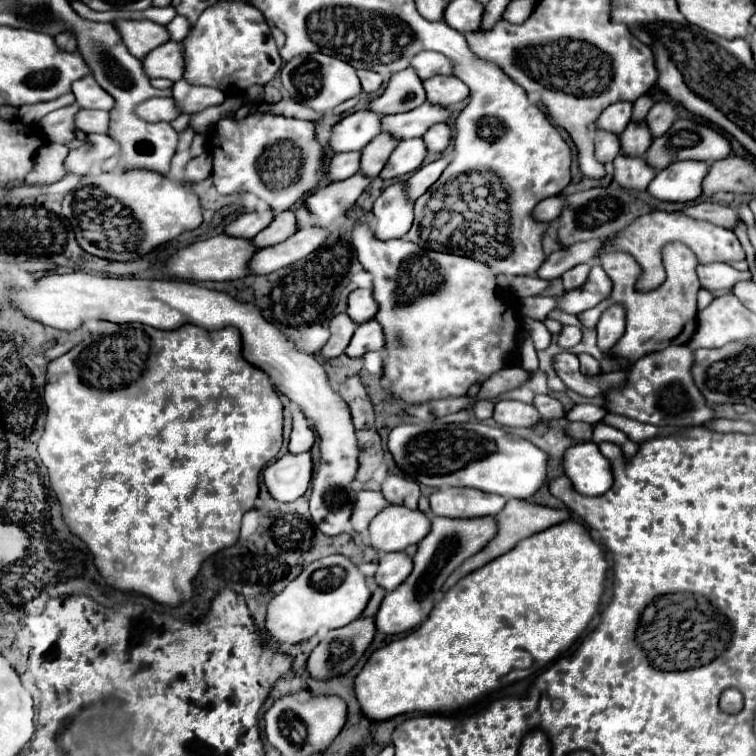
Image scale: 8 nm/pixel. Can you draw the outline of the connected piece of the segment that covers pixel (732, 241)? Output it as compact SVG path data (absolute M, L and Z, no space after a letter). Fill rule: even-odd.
M654 211L650 215L644 215L642 219L636 219L634 223L630 223L630 227L626 227L618 235L610 237L604 251L628 251L642 267L638 291L650 291L650 289L656 289L666 279L666 271L662 265L662 247L670 241L680 241L680 243L688 245L696 253L698 263L702 265L715 261L720 261L720 263L742 261L746 257L734 231L718 227L714 223L688 219L682 213L668 213L668 211Z

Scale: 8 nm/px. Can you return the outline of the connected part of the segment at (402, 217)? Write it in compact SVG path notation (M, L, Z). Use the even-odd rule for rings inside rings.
M396 181L384 189L384 193L374 203L374 217L376 227L374 233L378 239L396 239L404 237L414 219L414 201L408 199L406 181Z

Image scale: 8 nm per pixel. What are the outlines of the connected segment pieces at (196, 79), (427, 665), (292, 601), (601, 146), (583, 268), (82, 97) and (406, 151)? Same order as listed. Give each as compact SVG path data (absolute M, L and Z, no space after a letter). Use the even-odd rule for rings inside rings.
M220 1L208 7L180 41L184 47L184 75L192 85L206 85L226 91L246 91L252 85L266 85L282 67L282 57L270 35L264 15L246 3Z
M576 519L562 521L542 533L522 539L508 553L490 561L486 567L460 579L428 619L406 637L394 639L372 653L366 667L356 677L354 689L366 717L384 721L396 715L426 711L446 713L468 707L486 693L526 679L568 651L596 615L606 591L608 561Z
M330 555L310 563L288 587L268 603L266 633L278 643L308 641L322 627L338 629L362 615L370 599L370 589L358 567L344 555Z
M596 129L594 143L596 143L596 159L600 163L612 161L614 155L618 155L618 151L620 151L618 135L610 133L610 131L604 131L604 129Z
M580 263L572 269L568 269L564 275L562 275L562 281L564 281L564 289L574 289L574 287L580 287L584 281L586 281L586 275L590 271L590 265L588 263Z
M84 75L82 79L72 83L72 93L76 95L76 103L82 109L102 109L110 111L114 107L112 97L94 81L92 75Z
M422 137L404 139L398 143L394 153L390 155L386 167L380 171L382 179L396 179L406 173L416 171L426 157L426 143Z

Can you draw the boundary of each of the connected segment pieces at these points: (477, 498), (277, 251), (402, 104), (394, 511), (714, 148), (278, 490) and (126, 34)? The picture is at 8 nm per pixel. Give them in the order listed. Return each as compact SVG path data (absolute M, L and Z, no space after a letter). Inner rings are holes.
M466 487L438 489L430 495L430 507L434 515L450 519L472 519L496 515L506 505L506 499L500 495L474 491Z
M304 227L300 231L296 231L290 239L286 239L286 243L278 243L274 247L264 247L260 249L252 261L250 261L250 269L254 273L272 273L278 271L286 265L296 263L298 259L304 259L306 255L310 255L312 251L316 251L330 235L330 229L322 229L322 227Z
M408 67L400 73L394 73L386 91L370 103L368 109L378 111L380 115L390 113L406 113L426 101L426 93L422 87L422 79L416 69Z
M384 507L368 527L368 541L376 551L404 551L408 545L420 543L430 531L430 519L422 511L410 511L406 507Z
M678 119L662 137L656 137L650 151L646 151L646 159L652 167L662 169L678 159L698 159L698 161L718 161L730 155L730 141L712 125L706 125L696 119Z
M288 453L280 457L276 463L268 465L264 469L264 483L270 491L270 495L278 501L296 501L302 497L310 485L314 471L312 463L312 453Z
M116 19L114 27L124 39L128 51L138 59L143 59L152 50L152 43L154 49L170 41L170 33L166 31L166 27L148 19L142 19L142 21ZM147 43L151 43L150 47Z

